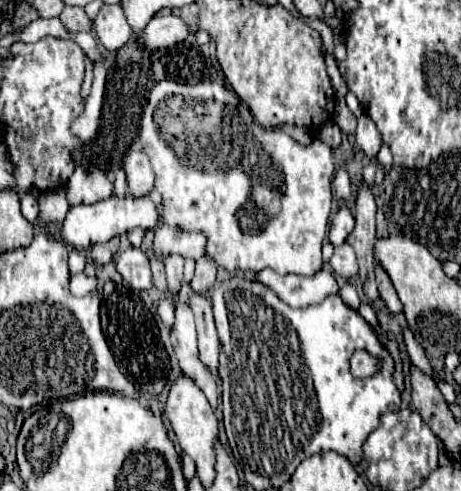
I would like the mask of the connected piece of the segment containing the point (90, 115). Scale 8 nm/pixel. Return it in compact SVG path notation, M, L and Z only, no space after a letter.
M104 61L94 67L94 81L90 97L82 109L82 115L74 119L70 125L70 131L74 131L74 137L80 139L80 143L88 143L96 137L98 125L100 125L100 111L102 111L102 99L104 99L104 81L106 81L106 67Z

